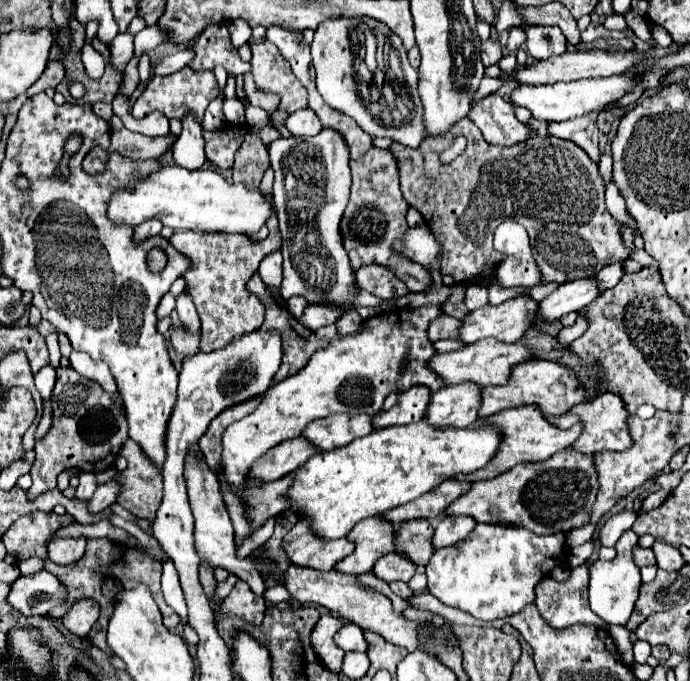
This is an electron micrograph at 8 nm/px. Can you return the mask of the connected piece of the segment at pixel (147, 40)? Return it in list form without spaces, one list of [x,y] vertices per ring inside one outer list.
[[[146,26],[134,36],[134,56],[142,56],[148,50],[154,50],[164,42],[164,32],[158,26]]]

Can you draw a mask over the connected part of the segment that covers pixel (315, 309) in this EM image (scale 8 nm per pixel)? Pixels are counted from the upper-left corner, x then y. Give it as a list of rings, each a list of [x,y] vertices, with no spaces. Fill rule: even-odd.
[[[306,306],[304,316],[302,316],[302,324],[304,326],[326,326],[326,324],[334,324],[336,318],[342,314],[344,310],[328,310],[328,306]]]

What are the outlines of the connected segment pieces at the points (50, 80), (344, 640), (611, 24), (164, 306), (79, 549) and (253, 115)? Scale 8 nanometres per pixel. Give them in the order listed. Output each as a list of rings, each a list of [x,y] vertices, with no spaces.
[[[50,60],[48,66],[46,66],[46,70],[44,70],[44,74],[38,78],[38,82],[34,82],[30,86],[30,90],[24,94],[24,98],[30,98],[34,94],[40,94],[46,88],[56,88],[64,80],[64,76],[66,76],[64,64],[60,60]]]
[[[348,622],[344,624],[338,632],[336,632],[336,644],[342,648],[342,650],[360,650],[360,652],[366,652],[368,650],[368,642],[364,638],[364,630],[360,626],[356,626],[354,622]]]
[[[614,14],[606,18],[604,27],[610,31],[624,31],[628,26],[622,15]]]
[[[167,292],[162,297],[162,300],[156,310],[158,320],[170,315],[170,313],[175,309],[175,303],[175,297],[170,292]]]
[[[56,536],[48,544],[50,560],[60,566],[78,562],[84,556],[84,544],[86,544],[86,538],[58,538]]]
[[[252,105],[245,110],[246,124],[259,129],[269,124],[269,116],[265,110]]]

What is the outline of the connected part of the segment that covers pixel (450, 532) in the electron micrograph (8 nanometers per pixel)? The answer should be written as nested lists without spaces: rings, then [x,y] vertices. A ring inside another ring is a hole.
[[[444,516],[436,524],[434,532],[434,546],[454,546],[456,542],[464,540],[476,526],[476,520],[470,516]]]

